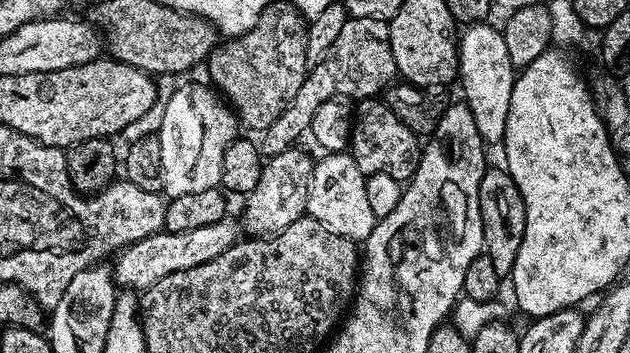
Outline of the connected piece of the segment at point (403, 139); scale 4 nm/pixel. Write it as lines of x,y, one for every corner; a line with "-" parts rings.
379,97
361,98
354,106
350,153
358,164
358,168
367,176
369,174
385,174
394,176
402,184
412,177
416,166
420,163
422,149
421,139

